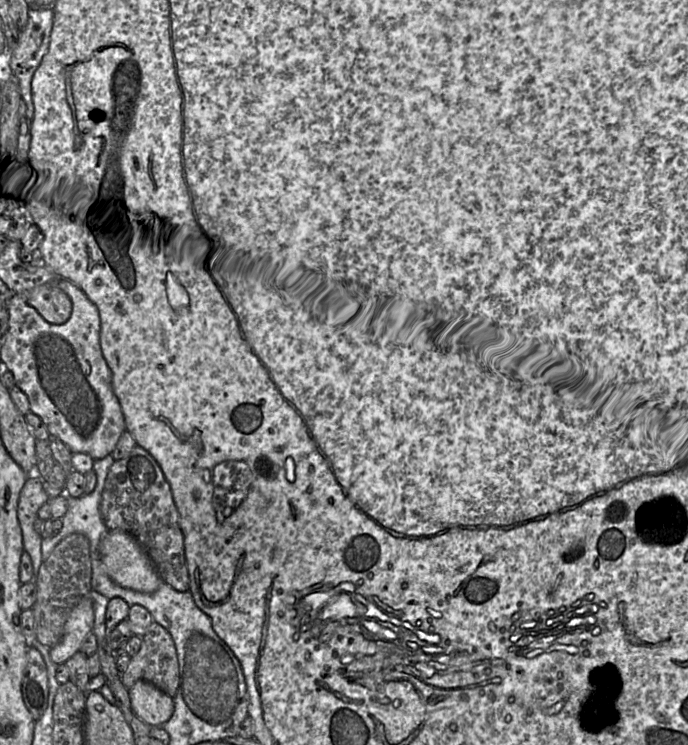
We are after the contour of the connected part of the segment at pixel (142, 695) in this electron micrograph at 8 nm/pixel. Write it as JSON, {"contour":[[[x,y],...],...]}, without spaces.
{"contour":[[[138,680],[130,689],[133,712],[150,726],[161,726],[174,713],[173,697],[145,680]]]}

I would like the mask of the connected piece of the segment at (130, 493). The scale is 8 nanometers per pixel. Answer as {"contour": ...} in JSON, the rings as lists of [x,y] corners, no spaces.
{"contour":[[[137,445],[127,457],[114,461],[102,491],[100,513],[108,530],[125,531],[138,541],[163,582],[179,592],[189,591],[184,536],[171,487],[145,447]]]}

